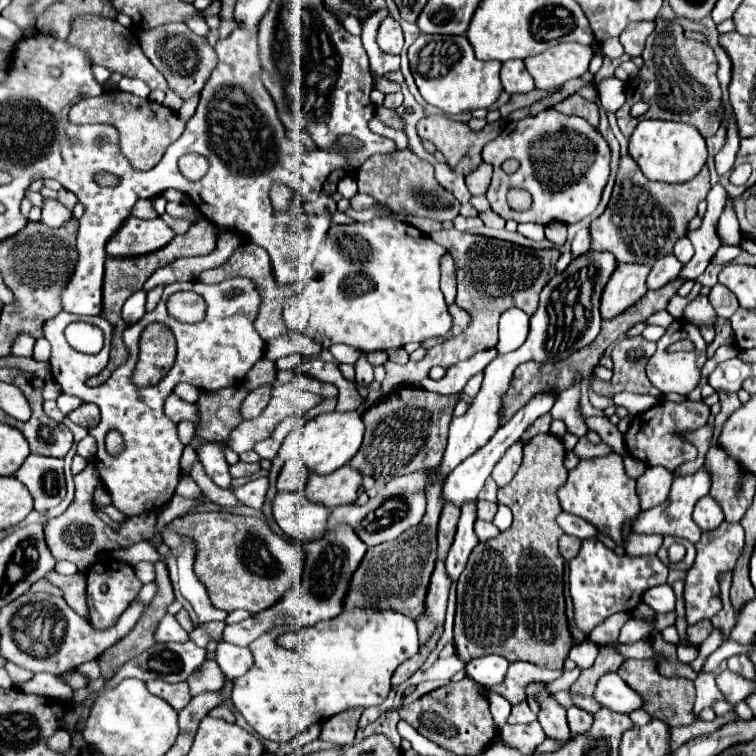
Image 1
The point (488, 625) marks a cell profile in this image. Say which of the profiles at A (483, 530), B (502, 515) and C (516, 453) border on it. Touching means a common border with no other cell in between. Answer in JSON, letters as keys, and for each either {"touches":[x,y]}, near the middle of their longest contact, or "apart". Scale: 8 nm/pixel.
{"A":{"touches":[491,538]},"B":{"touches":[511,515]},"C":{"touches":[518,467]}}

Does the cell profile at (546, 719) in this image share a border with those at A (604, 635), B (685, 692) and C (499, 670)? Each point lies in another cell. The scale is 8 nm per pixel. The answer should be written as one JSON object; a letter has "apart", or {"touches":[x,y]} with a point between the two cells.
{"A":"apart","B":"apart","C":"apart"}

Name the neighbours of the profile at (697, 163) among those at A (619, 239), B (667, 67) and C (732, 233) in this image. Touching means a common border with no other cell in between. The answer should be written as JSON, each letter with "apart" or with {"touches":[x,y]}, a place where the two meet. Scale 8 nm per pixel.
{"A":{"touches":[660,181]},"B":{"touches":[668,120]},"C":"apart"}

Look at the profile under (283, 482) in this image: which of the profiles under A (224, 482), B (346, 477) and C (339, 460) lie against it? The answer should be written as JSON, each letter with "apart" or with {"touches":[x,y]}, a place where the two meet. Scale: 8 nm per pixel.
{"A":"apart","B":{"touches":[306,482]},"C":{"touches":[306,467]}}

